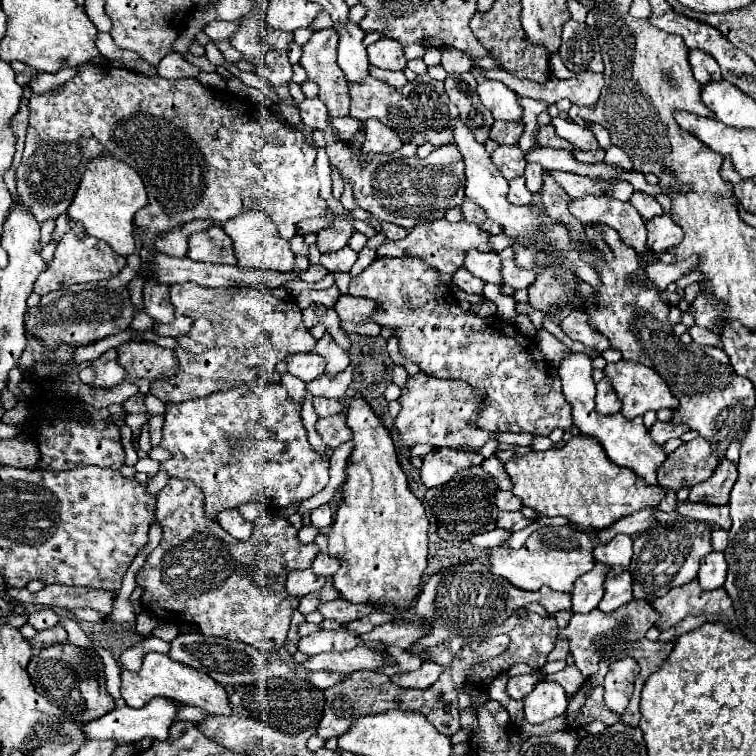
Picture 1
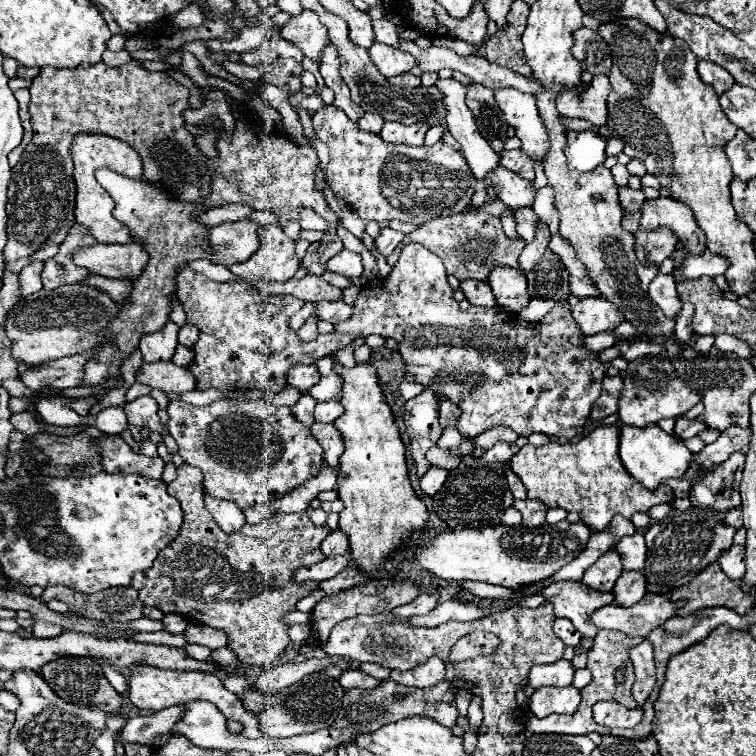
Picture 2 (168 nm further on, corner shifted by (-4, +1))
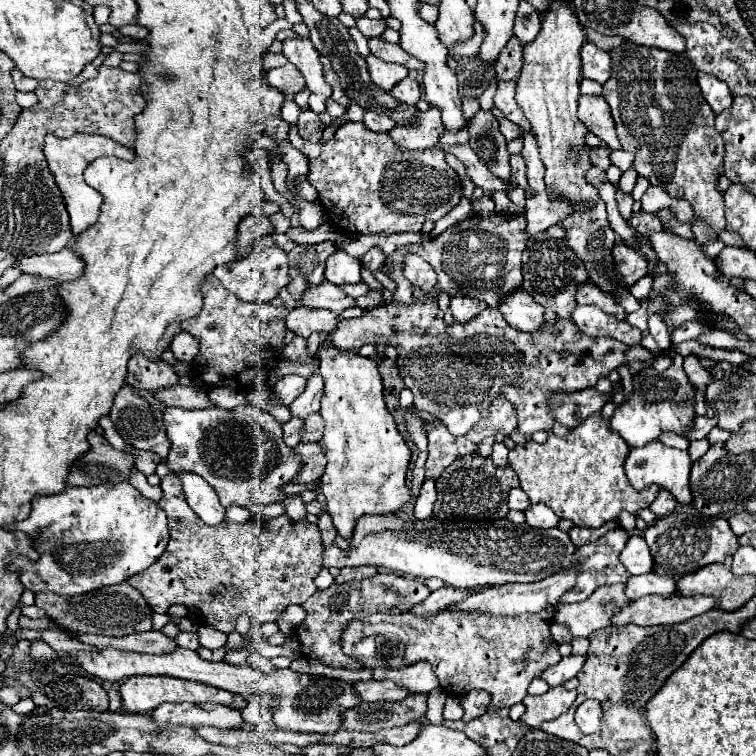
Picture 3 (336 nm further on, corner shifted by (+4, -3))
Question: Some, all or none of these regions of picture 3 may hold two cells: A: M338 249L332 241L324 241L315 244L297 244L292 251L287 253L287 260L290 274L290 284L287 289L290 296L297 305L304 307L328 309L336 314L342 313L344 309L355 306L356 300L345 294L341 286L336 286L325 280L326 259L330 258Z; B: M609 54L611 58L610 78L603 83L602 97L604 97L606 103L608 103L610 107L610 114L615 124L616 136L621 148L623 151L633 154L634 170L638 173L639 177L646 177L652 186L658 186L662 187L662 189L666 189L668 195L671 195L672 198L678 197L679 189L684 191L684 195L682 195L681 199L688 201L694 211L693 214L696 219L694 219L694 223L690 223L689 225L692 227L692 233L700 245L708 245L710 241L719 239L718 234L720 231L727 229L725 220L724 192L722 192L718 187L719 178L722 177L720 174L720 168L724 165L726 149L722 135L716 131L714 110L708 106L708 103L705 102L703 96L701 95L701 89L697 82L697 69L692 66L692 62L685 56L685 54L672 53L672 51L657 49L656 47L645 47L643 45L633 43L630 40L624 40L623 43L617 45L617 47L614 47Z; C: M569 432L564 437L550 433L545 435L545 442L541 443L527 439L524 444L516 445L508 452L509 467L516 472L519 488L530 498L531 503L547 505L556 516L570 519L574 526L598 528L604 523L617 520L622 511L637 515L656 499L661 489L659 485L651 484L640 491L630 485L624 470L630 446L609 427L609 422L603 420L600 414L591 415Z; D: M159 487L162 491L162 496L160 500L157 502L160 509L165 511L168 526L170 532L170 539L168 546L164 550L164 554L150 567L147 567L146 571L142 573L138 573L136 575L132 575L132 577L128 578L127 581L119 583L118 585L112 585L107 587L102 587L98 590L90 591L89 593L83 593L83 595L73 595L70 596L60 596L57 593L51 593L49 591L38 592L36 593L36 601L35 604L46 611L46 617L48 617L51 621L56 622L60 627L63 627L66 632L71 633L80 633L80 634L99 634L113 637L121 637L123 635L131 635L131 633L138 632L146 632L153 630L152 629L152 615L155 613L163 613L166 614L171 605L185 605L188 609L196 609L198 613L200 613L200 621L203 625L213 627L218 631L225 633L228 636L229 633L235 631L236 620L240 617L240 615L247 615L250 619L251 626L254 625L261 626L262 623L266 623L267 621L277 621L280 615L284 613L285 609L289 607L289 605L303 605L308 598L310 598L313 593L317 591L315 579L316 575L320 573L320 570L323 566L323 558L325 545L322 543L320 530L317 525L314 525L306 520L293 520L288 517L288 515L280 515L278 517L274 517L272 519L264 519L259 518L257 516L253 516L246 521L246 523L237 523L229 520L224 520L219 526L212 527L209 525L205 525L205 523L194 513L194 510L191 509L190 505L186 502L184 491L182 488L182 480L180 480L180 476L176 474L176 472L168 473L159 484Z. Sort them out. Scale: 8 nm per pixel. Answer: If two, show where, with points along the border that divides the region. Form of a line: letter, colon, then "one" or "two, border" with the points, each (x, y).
A: two, border (325, 280), (308, 286), (300, 294), (299, 303)
B: one
C: one
D: two, border (126, 582), (140, 593), (153, 611)

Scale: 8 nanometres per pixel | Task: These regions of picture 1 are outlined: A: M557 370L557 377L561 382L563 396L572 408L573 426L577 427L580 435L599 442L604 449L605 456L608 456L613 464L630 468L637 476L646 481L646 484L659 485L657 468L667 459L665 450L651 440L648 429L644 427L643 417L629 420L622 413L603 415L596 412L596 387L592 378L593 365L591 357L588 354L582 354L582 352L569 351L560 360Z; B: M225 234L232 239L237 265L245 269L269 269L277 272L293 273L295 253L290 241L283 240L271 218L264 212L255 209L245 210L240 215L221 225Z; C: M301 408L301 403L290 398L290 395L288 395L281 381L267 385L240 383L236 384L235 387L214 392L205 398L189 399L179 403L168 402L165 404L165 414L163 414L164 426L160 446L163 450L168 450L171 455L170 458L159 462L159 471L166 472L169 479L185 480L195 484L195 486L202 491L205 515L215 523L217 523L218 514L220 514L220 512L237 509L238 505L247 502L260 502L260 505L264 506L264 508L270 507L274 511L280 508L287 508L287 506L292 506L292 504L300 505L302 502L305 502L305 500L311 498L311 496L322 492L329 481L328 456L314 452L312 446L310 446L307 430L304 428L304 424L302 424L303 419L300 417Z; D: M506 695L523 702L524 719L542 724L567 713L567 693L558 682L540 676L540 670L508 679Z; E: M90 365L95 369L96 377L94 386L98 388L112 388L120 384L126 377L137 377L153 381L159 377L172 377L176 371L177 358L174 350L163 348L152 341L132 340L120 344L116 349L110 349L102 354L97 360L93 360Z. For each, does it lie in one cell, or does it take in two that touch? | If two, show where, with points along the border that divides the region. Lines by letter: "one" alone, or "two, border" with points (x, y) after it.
A: one
B: one
C: one
D: two, border (541, 679), (531, 690), (520, 699)
E: two, border (116, 349), (118, 361), (129, 376)

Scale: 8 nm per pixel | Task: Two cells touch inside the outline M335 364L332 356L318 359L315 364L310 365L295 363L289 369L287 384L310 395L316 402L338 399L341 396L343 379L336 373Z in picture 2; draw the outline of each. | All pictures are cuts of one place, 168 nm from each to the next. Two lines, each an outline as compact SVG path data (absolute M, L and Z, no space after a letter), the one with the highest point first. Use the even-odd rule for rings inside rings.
M332 356L315 361L315 366L320 372L320 381L307 391L307 395L316 399L316 402L331 401L341 396L343 379L336 373L335 364L336 361Z
M295 363L293 367L289 369L287 376L287 384L296 387L303 394L307 394L313 385L316 385L320 381L320 372L317 370L315 364L304 365L301 363Z

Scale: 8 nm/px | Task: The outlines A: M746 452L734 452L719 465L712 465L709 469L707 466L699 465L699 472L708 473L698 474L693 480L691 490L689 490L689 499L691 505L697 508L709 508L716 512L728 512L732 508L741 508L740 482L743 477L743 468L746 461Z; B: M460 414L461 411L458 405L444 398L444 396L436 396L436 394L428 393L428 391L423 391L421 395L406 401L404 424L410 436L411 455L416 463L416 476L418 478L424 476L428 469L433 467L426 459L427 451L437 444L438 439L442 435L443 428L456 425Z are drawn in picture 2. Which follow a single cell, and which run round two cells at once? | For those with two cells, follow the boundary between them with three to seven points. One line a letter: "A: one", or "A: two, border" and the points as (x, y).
A: one
B: two, border (439, 396), (438, 421), (442, 428)

